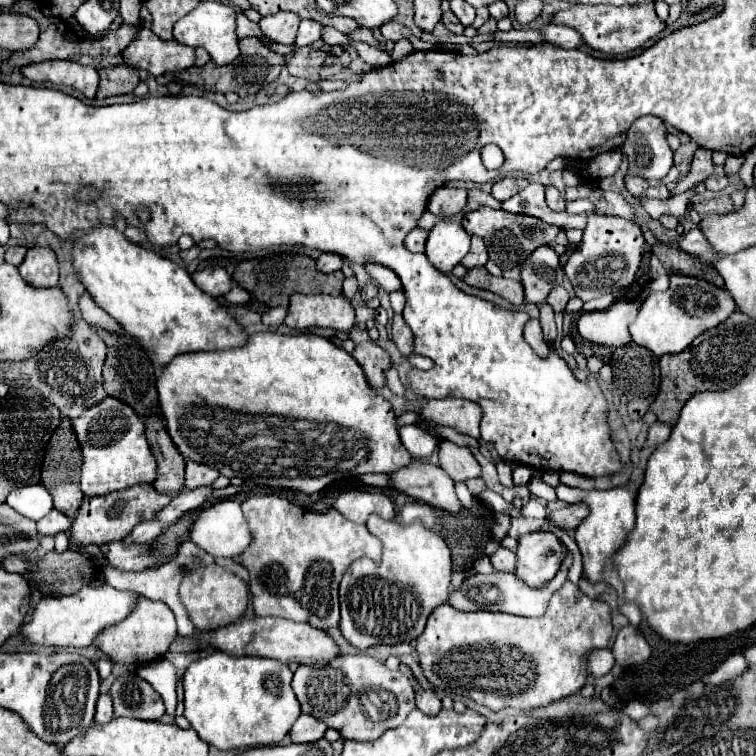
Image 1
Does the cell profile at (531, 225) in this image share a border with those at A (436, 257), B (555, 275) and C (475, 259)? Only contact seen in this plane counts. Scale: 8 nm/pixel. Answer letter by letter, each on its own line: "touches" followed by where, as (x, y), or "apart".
A: touches (465, 229)
B: touches (534, 250)
C: touches (483, 242)

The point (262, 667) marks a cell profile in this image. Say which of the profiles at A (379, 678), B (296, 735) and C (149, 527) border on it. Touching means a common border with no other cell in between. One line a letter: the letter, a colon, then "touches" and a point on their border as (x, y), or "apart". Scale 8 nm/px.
A: touches (294, 693)
B: touches (293, 723)
C: apart

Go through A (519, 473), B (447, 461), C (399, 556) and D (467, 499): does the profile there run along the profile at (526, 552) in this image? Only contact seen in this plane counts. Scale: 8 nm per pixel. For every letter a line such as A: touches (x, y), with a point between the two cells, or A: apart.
A: apart
B: apart
C: apart
D: apart

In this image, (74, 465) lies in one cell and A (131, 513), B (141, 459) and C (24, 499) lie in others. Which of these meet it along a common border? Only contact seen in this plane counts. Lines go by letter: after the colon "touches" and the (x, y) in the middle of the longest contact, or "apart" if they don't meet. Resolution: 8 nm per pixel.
A: touches (78, 508)
B: touches (82, 458)
C: touches (49, 492)

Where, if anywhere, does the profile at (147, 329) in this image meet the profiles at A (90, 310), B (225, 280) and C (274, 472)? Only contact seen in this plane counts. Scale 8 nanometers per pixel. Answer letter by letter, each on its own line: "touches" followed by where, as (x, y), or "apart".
A: touches (103, 309)
B: touches (202, 289)
C: touches (204, 350)

